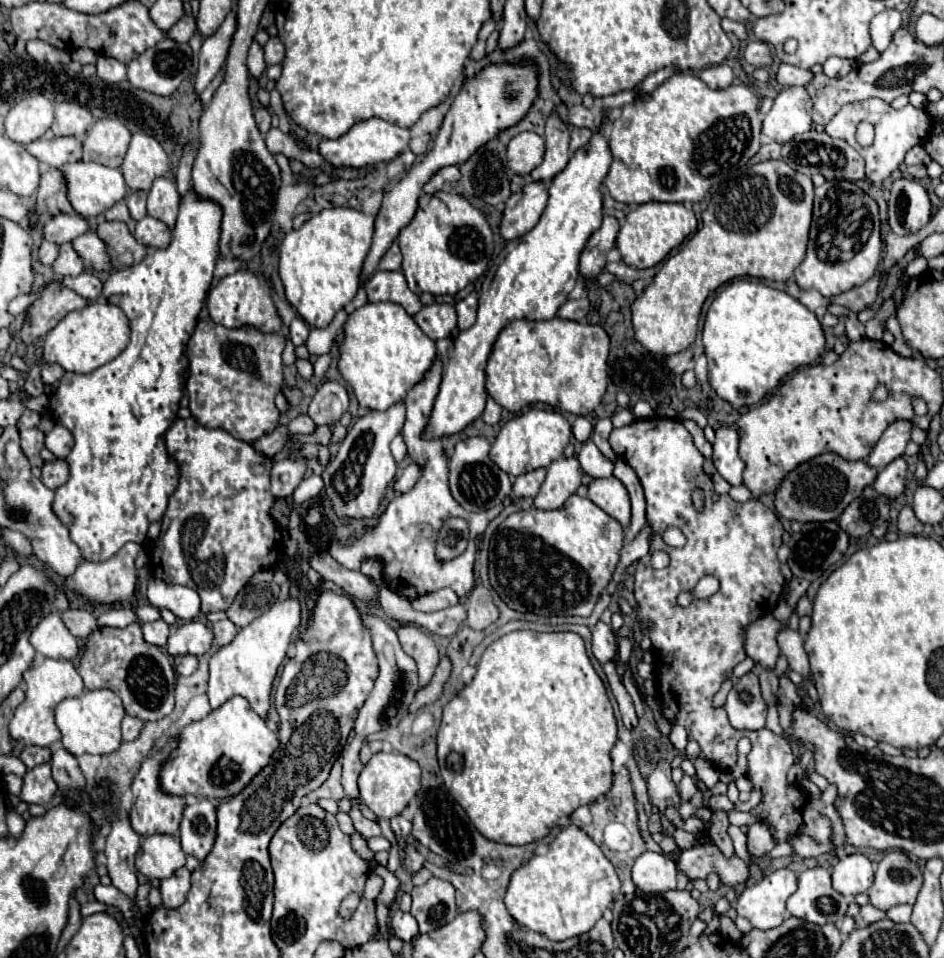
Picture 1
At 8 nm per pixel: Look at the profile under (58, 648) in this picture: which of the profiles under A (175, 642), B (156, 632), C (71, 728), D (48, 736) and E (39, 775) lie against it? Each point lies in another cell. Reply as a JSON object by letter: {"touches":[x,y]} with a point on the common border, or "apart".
{"A":"apart","B":"apart","C":"apart","D":{"touches":[59,658]},"E":"apart"}

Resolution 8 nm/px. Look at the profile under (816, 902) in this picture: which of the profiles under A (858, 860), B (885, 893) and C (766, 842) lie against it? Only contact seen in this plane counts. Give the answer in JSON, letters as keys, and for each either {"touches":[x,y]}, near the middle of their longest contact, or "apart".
{"A":{"touches":[835,888]},"B":"apart","C":"apart"}

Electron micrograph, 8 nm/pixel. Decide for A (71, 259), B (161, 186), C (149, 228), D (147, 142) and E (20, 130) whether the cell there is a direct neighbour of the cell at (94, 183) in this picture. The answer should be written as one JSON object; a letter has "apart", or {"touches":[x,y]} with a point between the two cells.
{"A":"apart","B":"apart","C":"apart","D":{"touches":[123,178]},"E":"apart"}

